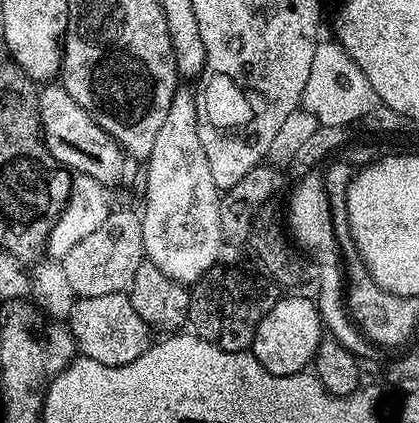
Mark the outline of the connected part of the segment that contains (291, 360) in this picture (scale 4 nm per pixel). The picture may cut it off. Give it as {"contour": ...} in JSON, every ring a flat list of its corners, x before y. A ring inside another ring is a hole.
{"contour":[[282,297,267,309,260,327,256,327,252,352,273,377,287,377,302,373,313,362,324,338,322,317,317,304,306,297]]}

